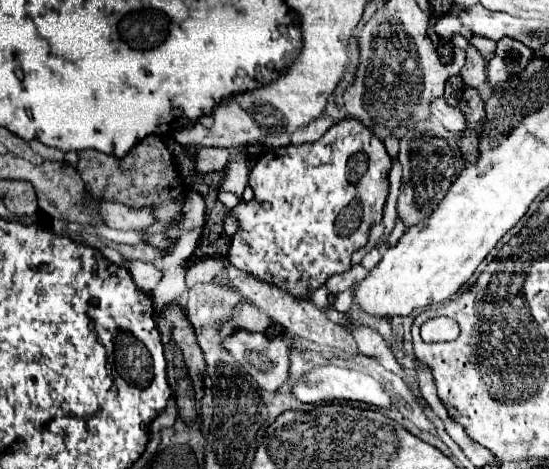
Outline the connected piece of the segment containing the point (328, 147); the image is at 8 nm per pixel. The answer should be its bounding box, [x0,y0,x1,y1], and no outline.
[225,118,391,296]

